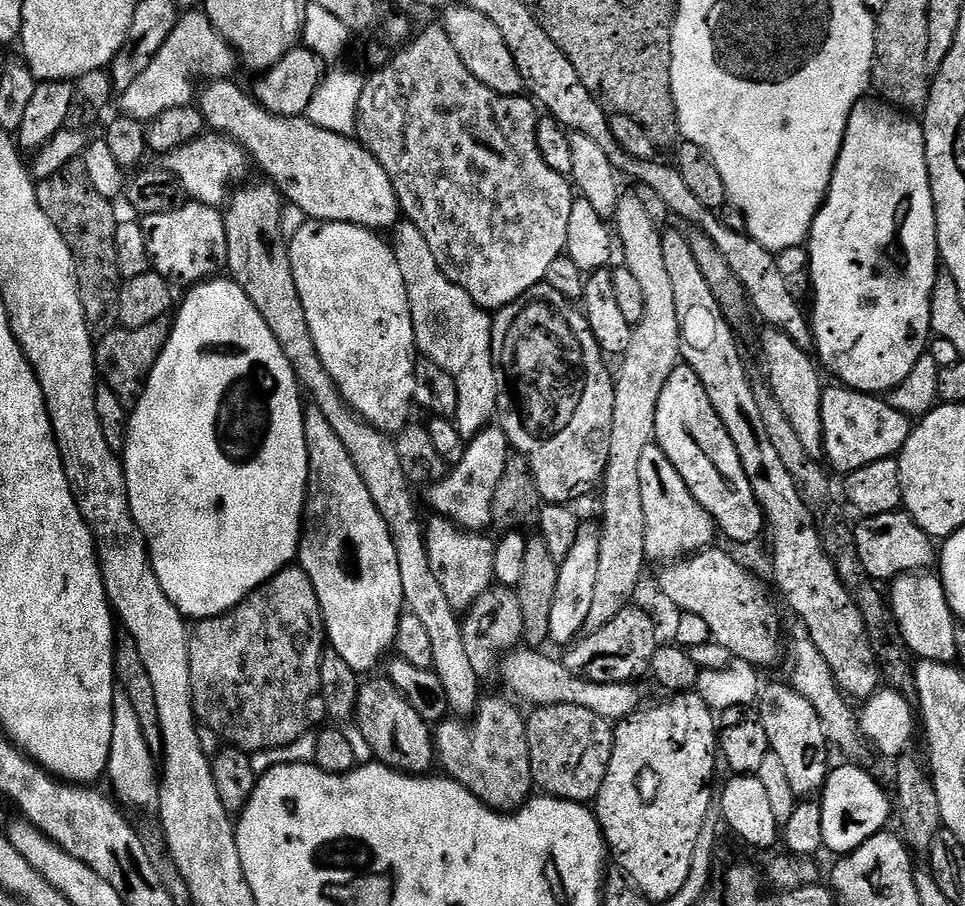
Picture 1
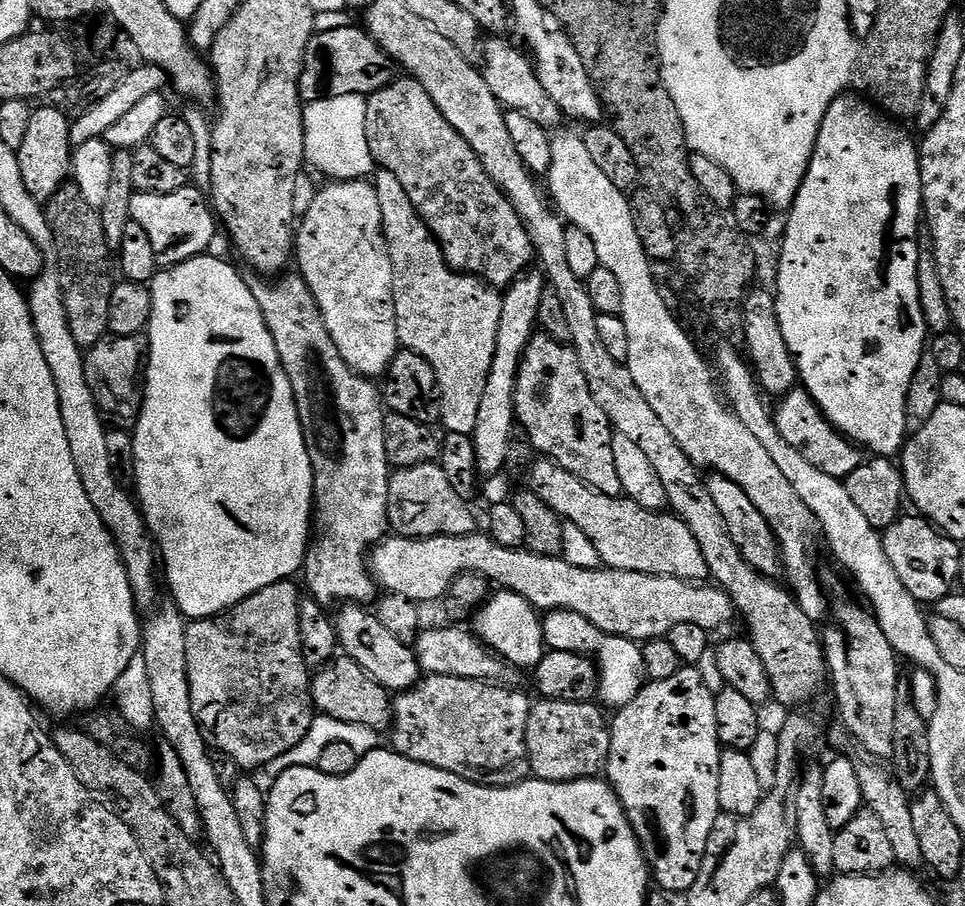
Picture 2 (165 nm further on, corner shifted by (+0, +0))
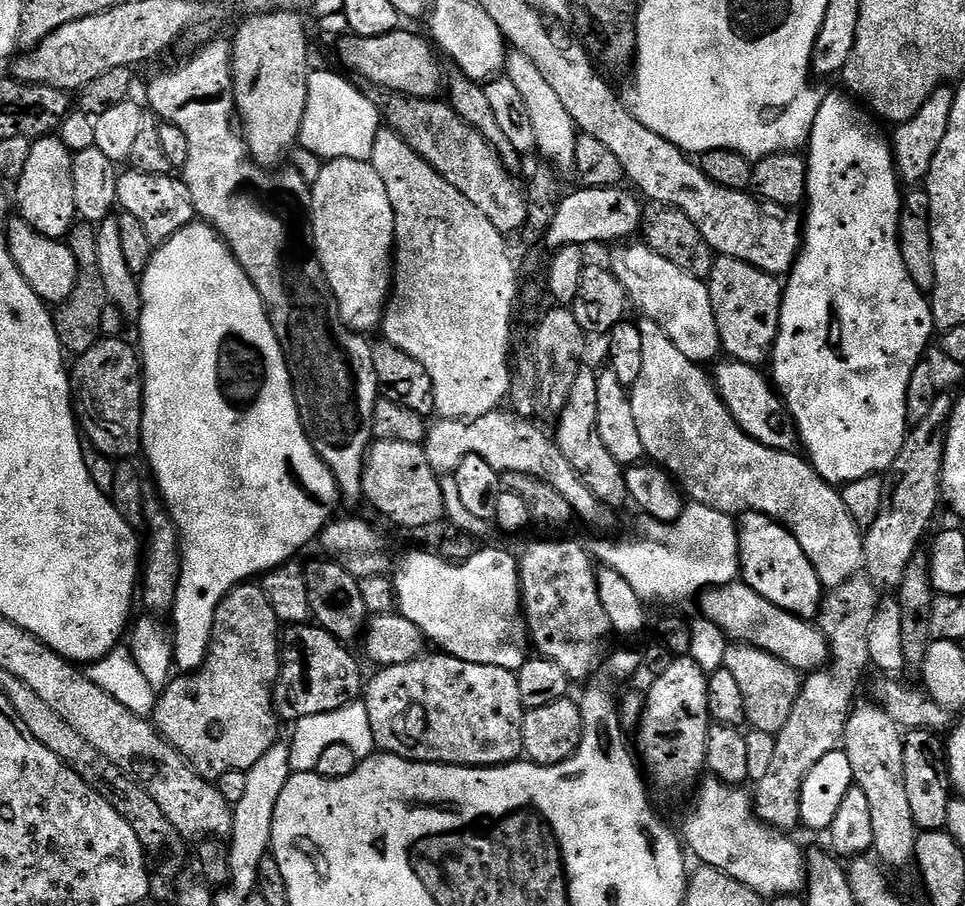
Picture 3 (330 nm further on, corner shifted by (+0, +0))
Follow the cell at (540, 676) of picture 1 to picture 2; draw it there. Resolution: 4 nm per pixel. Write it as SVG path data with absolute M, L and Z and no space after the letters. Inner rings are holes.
M450 626L454 628L425 627L416 637L414 651L420 663L421 673L428 676L453 676L454 678L470 678L471 680L487 680L499 682L504 686L519 685L521 673L508 661L497 656L491 648L480 641L475 631Z

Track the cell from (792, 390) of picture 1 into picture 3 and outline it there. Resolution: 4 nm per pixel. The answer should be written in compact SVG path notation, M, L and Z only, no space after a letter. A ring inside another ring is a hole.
M722 256L713 259L706 283L716 315L721 349L733 360L763 365L763 360L765 363L769 359L780 329L781 281L738 258Z

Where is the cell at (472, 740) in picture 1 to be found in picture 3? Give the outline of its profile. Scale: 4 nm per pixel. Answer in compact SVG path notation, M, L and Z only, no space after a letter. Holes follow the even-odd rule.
M435 654L436 656L421 655L419 660L411 660L405 664L390 664L376 670L372 681L367 681L362 692L362 702L370 718L370 730L376 739L376 748L385 752L392 752L407 760L418 760L421 764L463 764L466 768L491 768L502 764L510 764L521 759L524 747L522 746L522 722L526 711L522 702L522 694L518 694L518 678L516 673L506 670L502 666L486 666L466 662L457 656Z

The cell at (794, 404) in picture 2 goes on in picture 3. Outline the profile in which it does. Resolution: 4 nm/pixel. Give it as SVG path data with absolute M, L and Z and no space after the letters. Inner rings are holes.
M724 358L716 366L716 369L711 369L710 379L716 385L716 393L719 394L721 402L734 418L736 425L751 440L762 446L777 448L783 452L793 451L798 444L796 424L792 421L788 407L780 399L780 394L771 379L765 373L763 376L757 365L744 364L740 360Z

